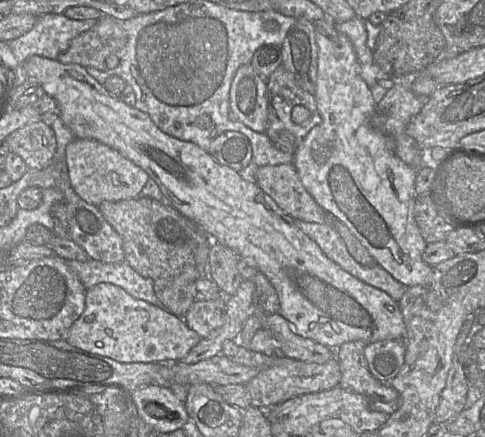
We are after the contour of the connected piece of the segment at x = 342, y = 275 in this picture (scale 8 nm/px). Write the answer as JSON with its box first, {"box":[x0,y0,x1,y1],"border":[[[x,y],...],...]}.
{"box":[20,55,406,349],"border":[[[33,55],[21,64],[20,77],[35,79],[45,93],[55,99],[59,117],[74,138],[96,140],[117,150],[146,171],[159,185],[164,200],[191,220],[212,241],[229,247],[241,259],[251,261],[277,291],[279,313],[291,323],[296,333],[332,349],[349,341],[363,341],[367,344],[405,340],[406,325],[398,302],[385,291],[354,277],[327,257],[318,244],[295,224],[295,220],[254,181],[249,181],[241,173],[220,164],[195,143],[182,141],[162,132],[147,113],[127,105],[120,97],[111,95],[81,65],[62,64],[57,59]]]}

